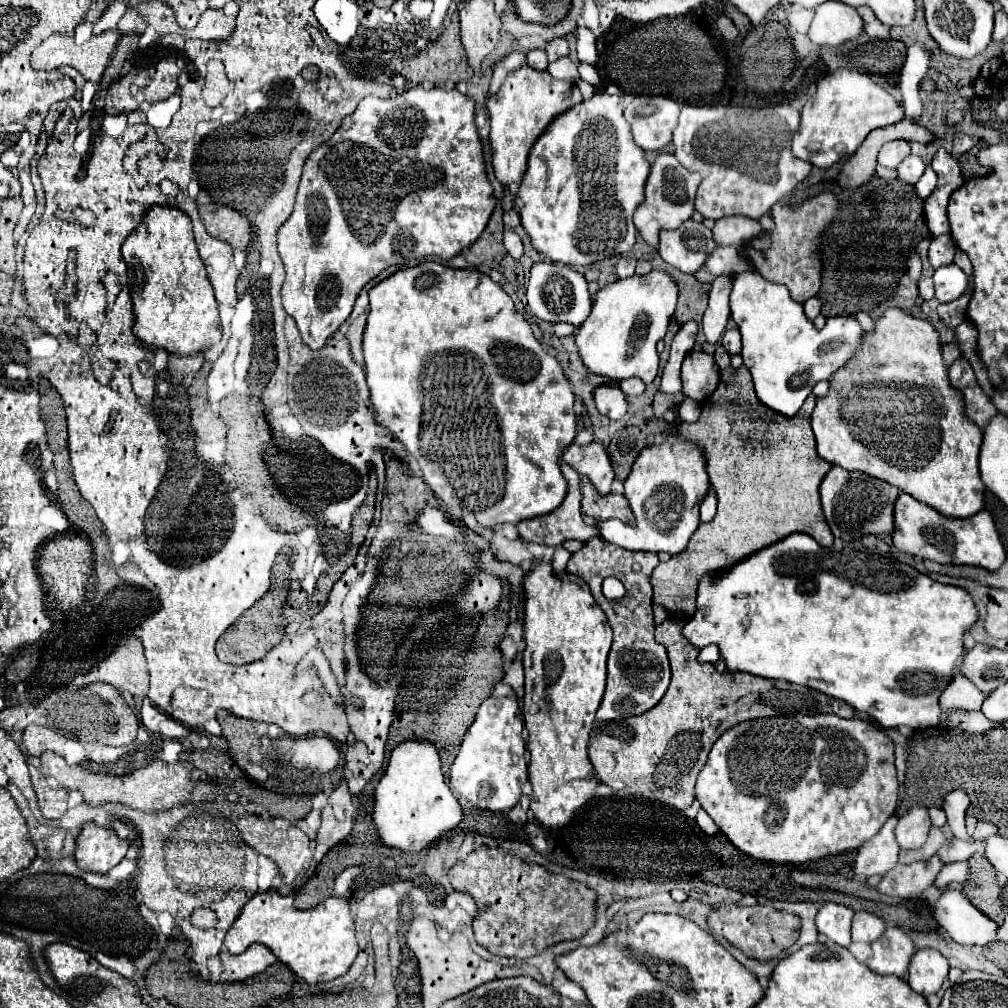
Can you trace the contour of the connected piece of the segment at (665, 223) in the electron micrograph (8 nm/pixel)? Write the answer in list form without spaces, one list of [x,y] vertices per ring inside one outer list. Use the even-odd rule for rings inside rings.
[[[663,153],[655,159],[655,163],[651,167],[651,175],[645,185],[645,201],[633,215],[637,231],[653,249],[659,247],[661,231],[675,231],[687,219],[691,219],[691,215],[695,213],[695,193],[697,193],[699,183],[701,183],[701,175],[687,171],[675,159],[673,153]]]

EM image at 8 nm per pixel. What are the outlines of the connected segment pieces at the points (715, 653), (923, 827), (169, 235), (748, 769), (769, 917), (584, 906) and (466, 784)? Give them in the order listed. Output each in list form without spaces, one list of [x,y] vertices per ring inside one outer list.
[[[707,645],[699,653],[699,661],[707,661],[707,663],[715,663],[719,657],[721,657],[719,655],[719,645]]]
[[[911,807],[897,823],[895,835],[901,849],[917,849],[927,841],[927,833],[931,827],[929,809],[927,807]]]
[[[151,205],[145,211],[143,221],[125,239],[121,253],[129,273],[129,291],[135,311],[135,335],[143,343],[147,343],[149,349],[159,347],[177,355],[193,355],[201,351],[205,345],[215,345],[221,339],[217,301],[213,297],[205,265],[193,241],[191,219],[185,211],[169,205]]]
[[[795,715],[795,717],[767,717],[767,719],[745,721],[741,725],[731,727],[717,739],[717,743],[713,745],[709,753],[707,763],[703,765],[697,777],[695,793],[703,809],[709,813],[715,825],[725,833],[725,837],[749,857],[761,859],[761,861],[773,861],[773,863],[807,863],[807,861],[823,859],[827,855],[837,855],[837,853],[859,849],[893,815],[897,807],[897,799],[899,799],[899,781],[895,773],[895,763],[893,763],[893,747],[895,747],[893,741],[879,727],[859,717],[841,719],[837,715],[813,715],[813,717]]]
[[[727,905],[711,911],[707,923],[713,933],[725,937],[731,945],[741,949],[749,959],[755,959],[759,963],[767,963],[779,957],[785,949],[789,949],[797,941],[799,927],[801,927],[797,915],[789,915],[773,907],[757,907],[753,917],[749,919],[749,907],[735,907],[735,905]]]
[[[479,847],[465,861],[449,869],[453,889],[475,899],[475,941],[501,957],[527,959],[559,941],[581,939],[595,921],[595,893],[563,875],[553,875],[539,865],[529,865],[497,849]]]
[[[489,697],[481,703],[473,725],[461,743],[451,765],[451,785],[455,793],[473,805],[489,811],[509,811],[521,799],[521,785],[527,781],[525,741],[521,737],[523,717],[513,697]]]

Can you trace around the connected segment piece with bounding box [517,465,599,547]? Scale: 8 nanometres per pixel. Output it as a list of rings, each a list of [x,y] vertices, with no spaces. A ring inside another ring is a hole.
[[[561,465],[561,471],[563,471],[563,477],[567,479],[567,497],[563,499],[563,503],[539,517],[539,519],[529,519],[529,521],[523,521],[523,523],[517,523],[517,531],[519,531],[519,537],[523,541],[531,541],[531,543],[541,543],[541,545],[549,545],[549,547],[559,547],[563,541],[567,539],[577,539],[577,541],[587,541],[589,537],[593,535],[599,535],[599,529],[597,527],[587,527],[583,523],[583,517],[581,517],[581,491],[579,491],[579,475],[575,469],[571,469],[569,465]]]

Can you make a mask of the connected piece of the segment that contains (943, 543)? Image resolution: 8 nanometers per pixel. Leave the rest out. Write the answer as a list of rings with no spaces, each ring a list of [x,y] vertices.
[[[899,493],[893,517],[895,517],[895,531],[891,533],[893,545],[903,553],[919,555],[923,559],[931,559],[937,563],[987,567],[989,571],[999,569],[1005,561],[1005,549],[995,529],[993,517],[985,509],[965,519],[951,519],[943,517],[939,511],[913,499],[911,495]]]

